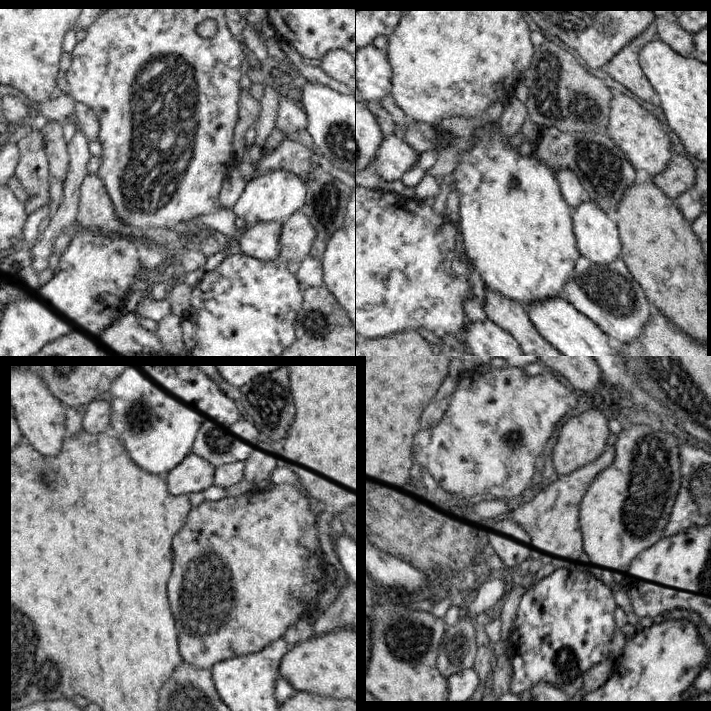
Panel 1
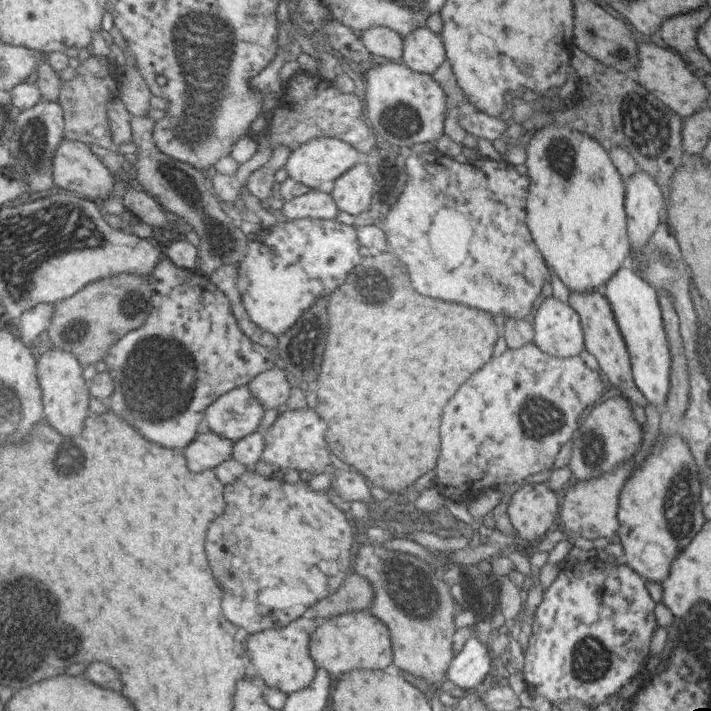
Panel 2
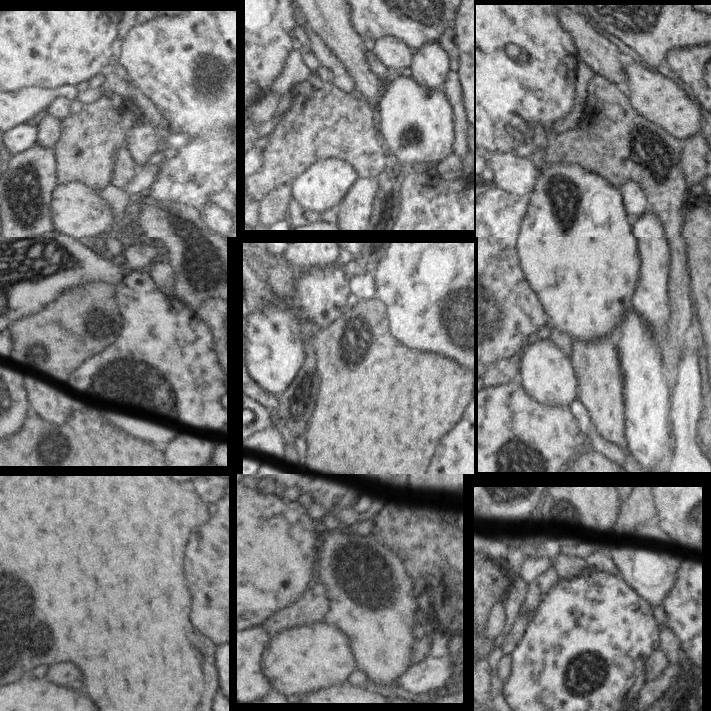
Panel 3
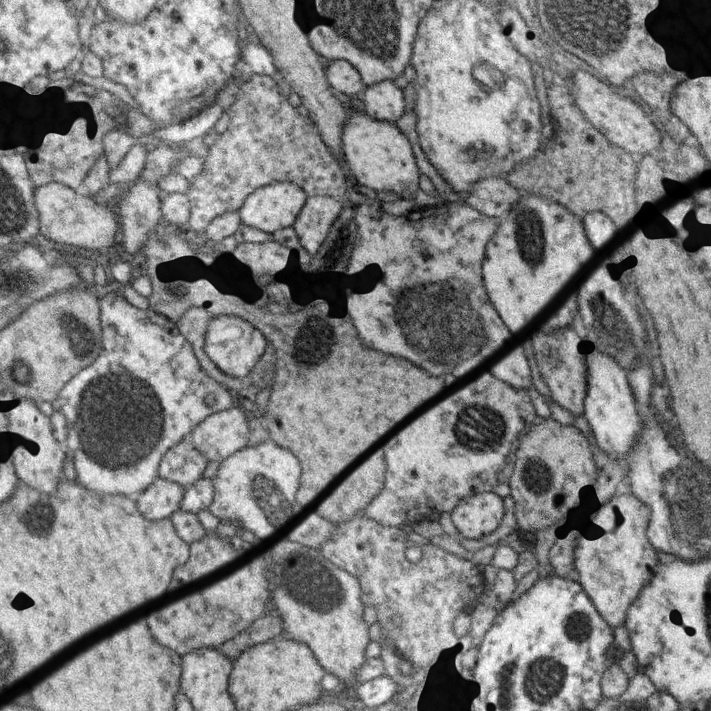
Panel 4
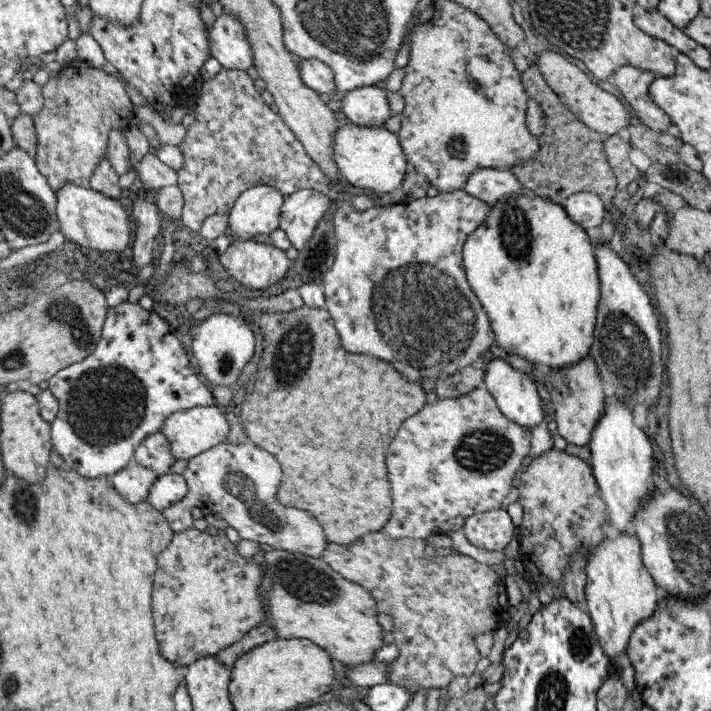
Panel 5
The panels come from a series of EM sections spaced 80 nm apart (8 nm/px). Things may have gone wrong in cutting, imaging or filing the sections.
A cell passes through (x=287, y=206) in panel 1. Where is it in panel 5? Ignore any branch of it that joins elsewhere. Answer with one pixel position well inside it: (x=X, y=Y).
(x=259, y=211)

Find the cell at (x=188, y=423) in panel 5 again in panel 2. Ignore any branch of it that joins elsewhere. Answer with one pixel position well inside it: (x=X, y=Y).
(x=270, y=389)

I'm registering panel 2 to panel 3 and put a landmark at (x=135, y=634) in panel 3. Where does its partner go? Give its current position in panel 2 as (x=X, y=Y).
(x=162, y=632)

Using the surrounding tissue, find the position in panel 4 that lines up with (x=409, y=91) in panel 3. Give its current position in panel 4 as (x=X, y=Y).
(x=364, y=117)

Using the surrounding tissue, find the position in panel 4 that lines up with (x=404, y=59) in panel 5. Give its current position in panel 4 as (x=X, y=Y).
(x=416, y=63)

